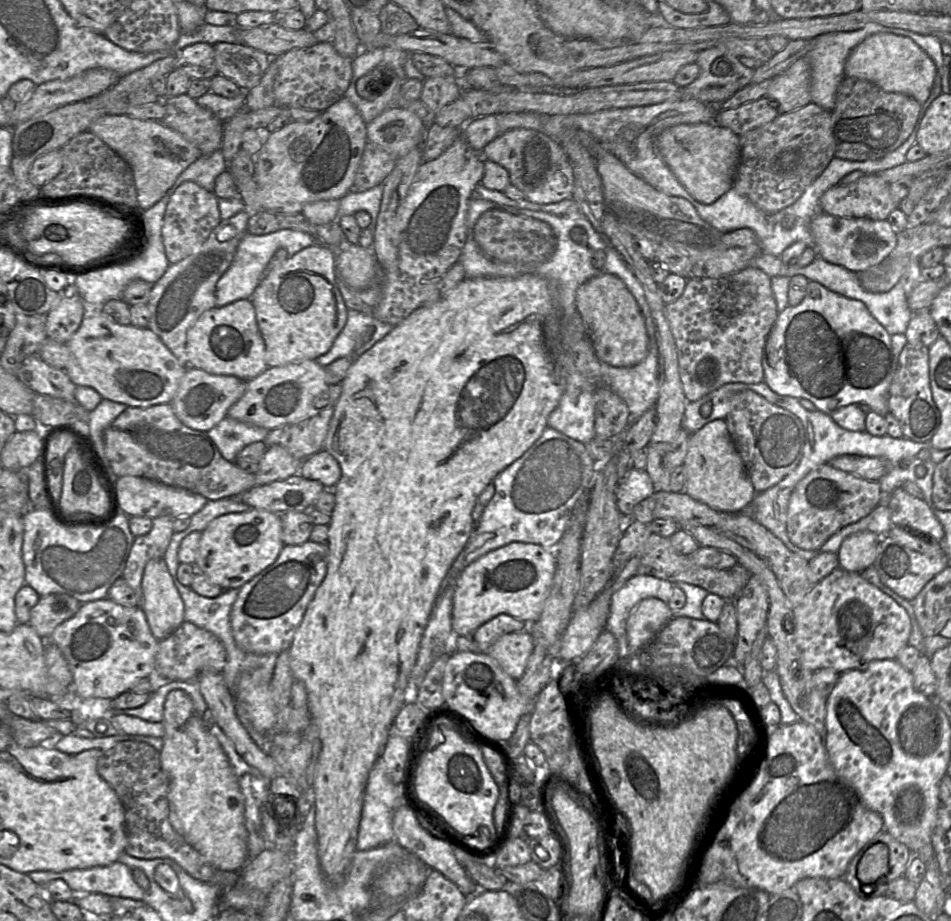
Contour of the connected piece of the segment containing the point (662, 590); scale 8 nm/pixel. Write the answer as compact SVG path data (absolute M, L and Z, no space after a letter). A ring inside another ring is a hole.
M635 575L611 597L610 613L606 622L606 630L617 640L618 658L630 657L626 620L631 609L645 598L658 598L668 603L673 593L673 583L651 575Z

